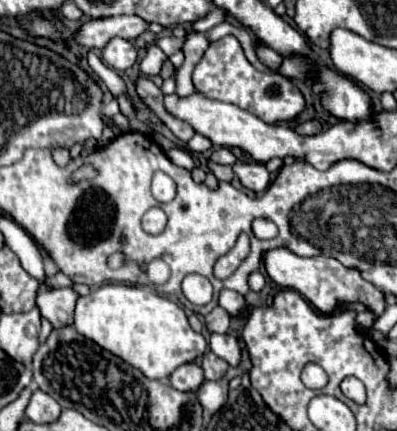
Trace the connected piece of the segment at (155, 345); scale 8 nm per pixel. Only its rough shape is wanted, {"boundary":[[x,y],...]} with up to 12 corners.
{"boundary":[[150,286],[80,296],[74,328],[150,380],[206,352]]}

